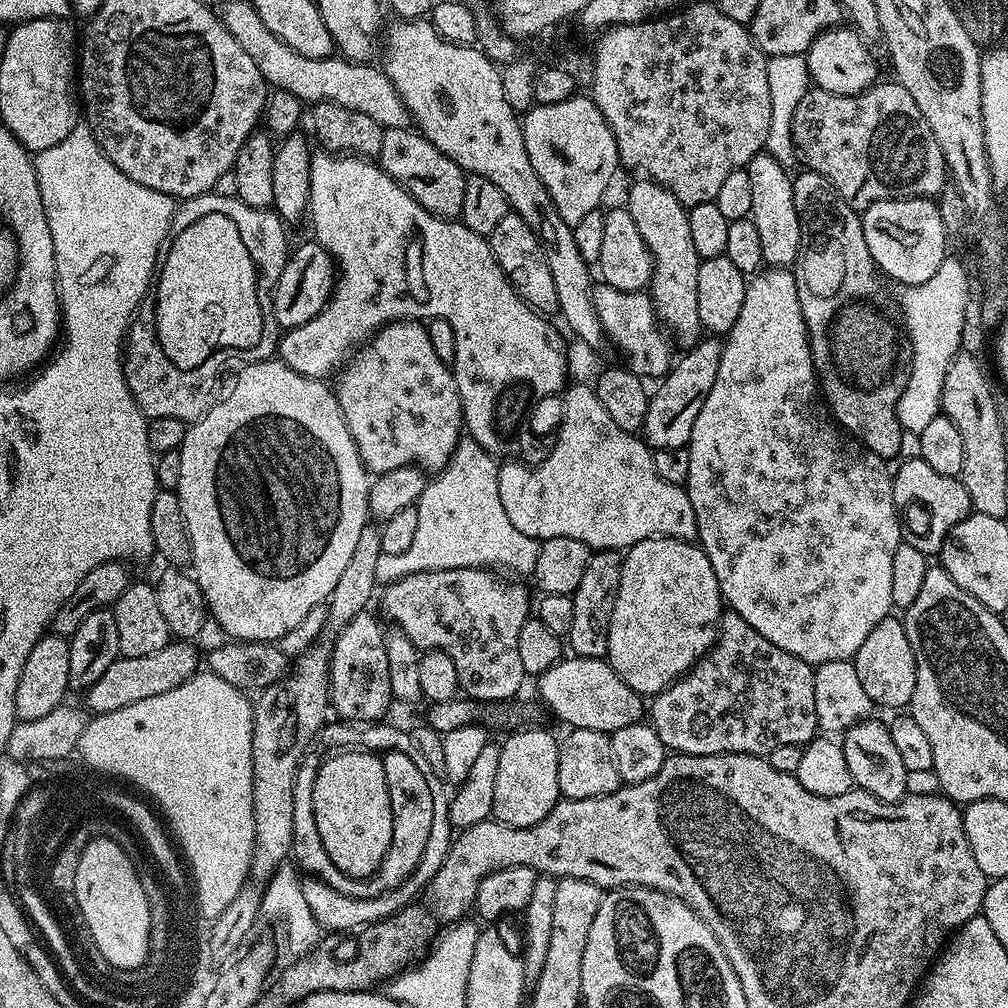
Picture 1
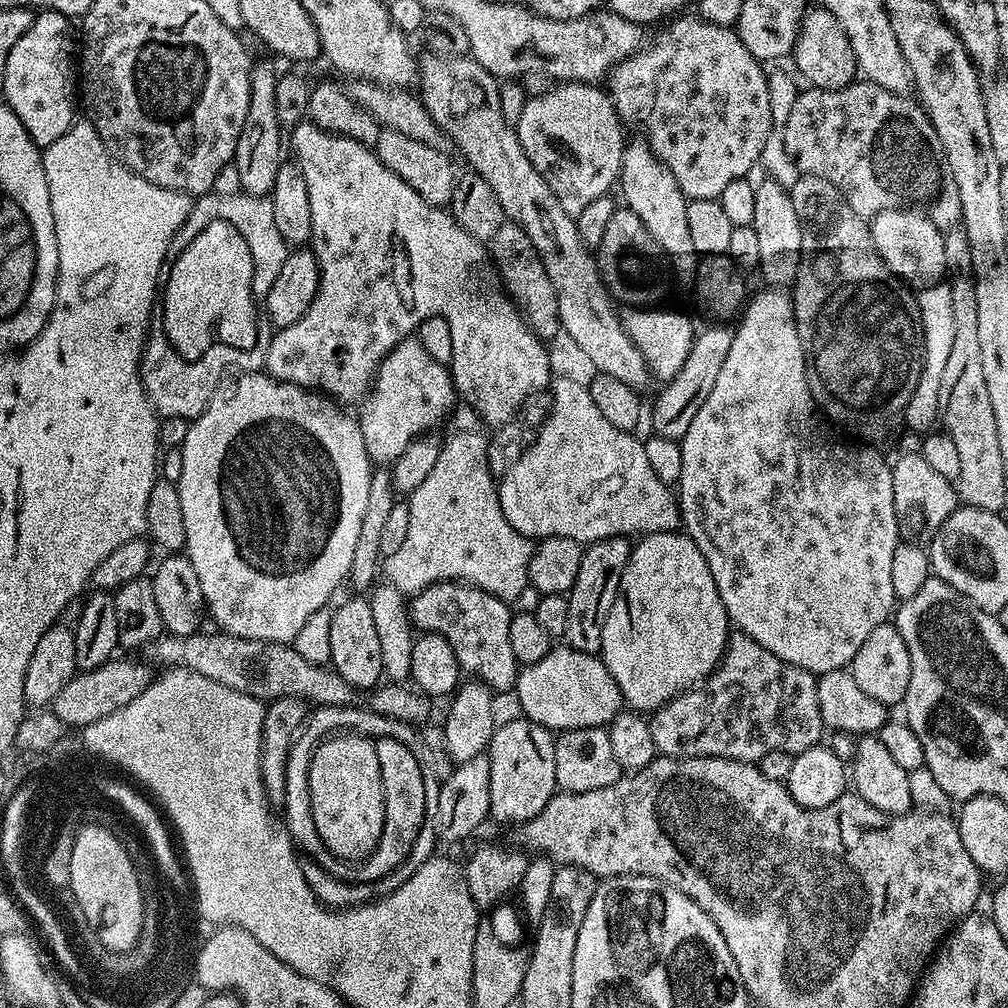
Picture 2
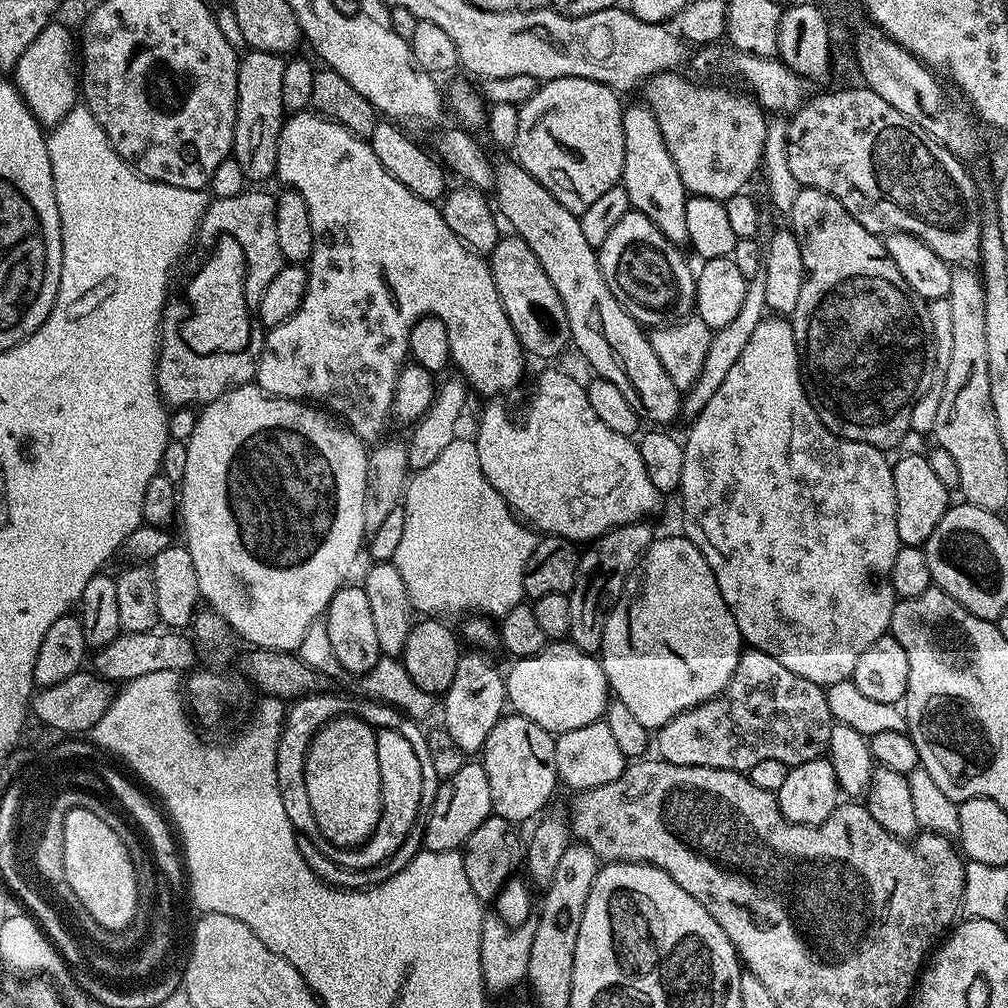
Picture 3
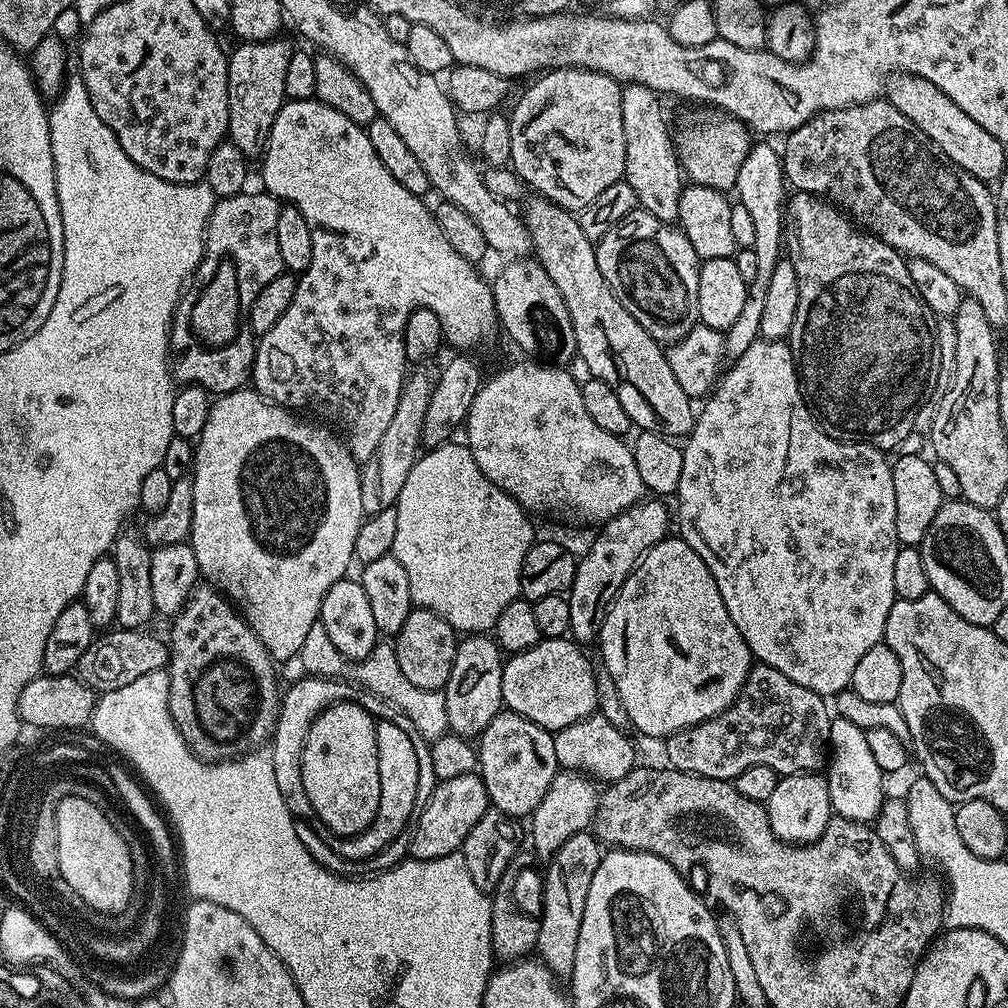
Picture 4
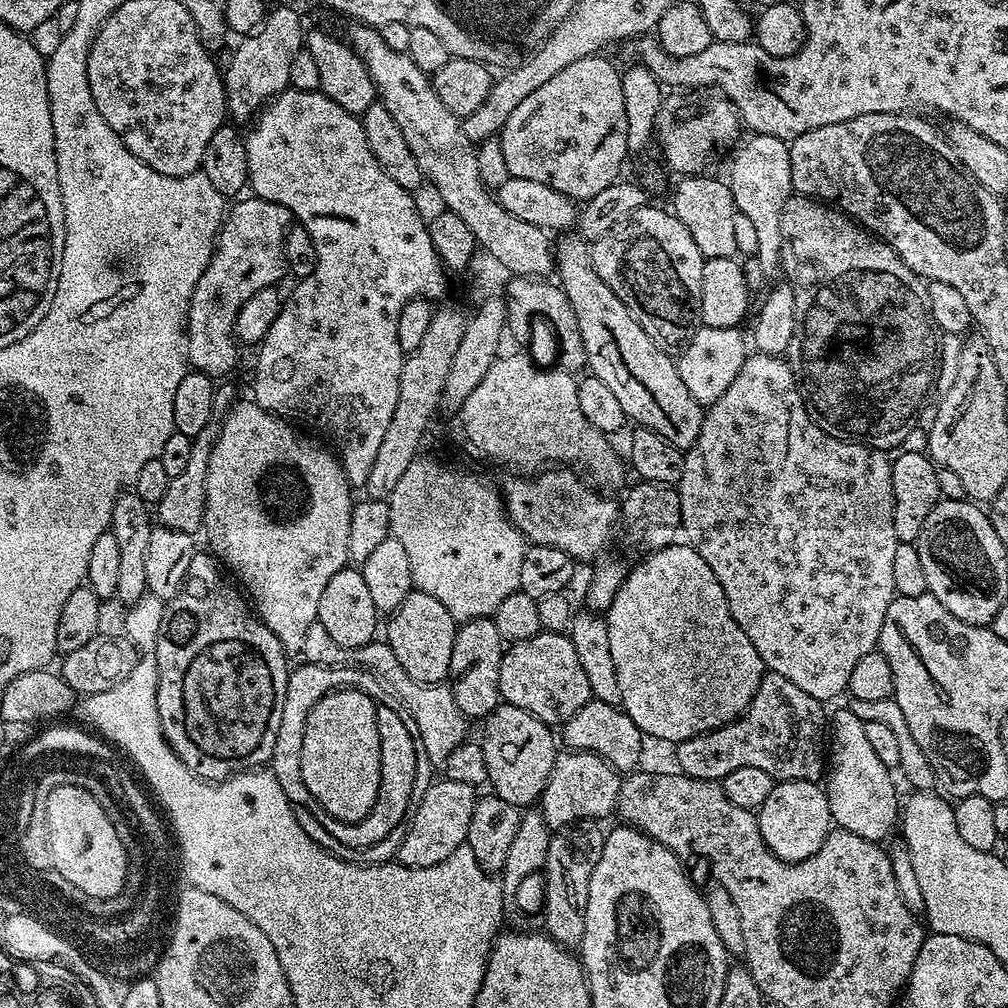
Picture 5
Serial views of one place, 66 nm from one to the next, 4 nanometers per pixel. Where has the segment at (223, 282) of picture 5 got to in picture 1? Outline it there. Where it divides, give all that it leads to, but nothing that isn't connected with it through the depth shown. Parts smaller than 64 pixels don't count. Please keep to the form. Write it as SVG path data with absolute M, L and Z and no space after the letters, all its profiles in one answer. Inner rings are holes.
M205 194L196 196L193 200L183 201L177 207L176 214L172 217L172 225L168 227L168 232L174 232L174 226L176 232L182 230L184 226L188 226L190 222L194 222L196 218L200 218L206 212L224 212L234 222L236 232L248 244L248 262L258 273L258 290L260 291L262 326L264 327L263 339L266 342L266 346L275 349L278 344L278 325L274 318L274 310L272 309L272 291L275 290L278 278L282 274L282 266L288 261L290 255L290 243L288 244L288 236L284 233L284 228L286 228L285 221L281 220L275 211L267 208L246 206L241 200L236 199L235 196ZM146 293L144 301L141 302L139 308L136 309L136 315L132 321L132 325L128 328L126 343L124 346L124 377L128 383L130 394L136 399L136 404L143 411L145 417L151 419L158 418L176 418L185 422L195 422L208 411L210 407L210 399L208 395L212 392L212 387L216 384L216 379L220 376L220 371L228 364L242 361L242 354L234 350L230 350L227 354L218 354L218 356L210 356L210 362L198 362L198 366L192 367L192 370L182 370L172 356L168 356L166 346L162 342L162 338L158 336L154 322L152 322L152 295Z

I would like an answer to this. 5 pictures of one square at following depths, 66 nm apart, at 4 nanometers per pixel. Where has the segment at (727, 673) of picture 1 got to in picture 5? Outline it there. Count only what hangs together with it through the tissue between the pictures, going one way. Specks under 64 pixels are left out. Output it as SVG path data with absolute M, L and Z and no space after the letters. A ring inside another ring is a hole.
M765 671L760 680L758 690L750 702L748 709L737 720L723 724L713 732L695 736L675 745L675 767L683 775L699 780L715 780L723 782L730 770L738 770L742 766L754 766L758 770L766 770L773 781L782 780L814 780L819 781L826 772L826 712L825 705L818 698L810 698L806 690L794 686L790 678L782 678L782 674Z

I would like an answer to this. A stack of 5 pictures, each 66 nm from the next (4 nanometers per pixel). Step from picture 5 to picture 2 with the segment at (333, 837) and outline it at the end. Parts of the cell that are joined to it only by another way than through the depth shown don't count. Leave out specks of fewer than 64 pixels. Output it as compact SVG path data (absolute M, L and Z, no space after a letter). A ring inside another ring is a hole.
M306 720L304 727L292 741L292 748L286 758L286 790L282 801L285 824L283 827L291 836L293 845L303 853L300 856L302 878L306 878L309 890L329 910L343 910L357 904L367 904L393 892L398 886L398 880L388 875L411 854L412 847L420 840L420 831L423 830L424 823L427 820L429 823L430 809L434 804L433 789L428 789L428 780L433 779L432 770L419 755L416 757L404 742L403 739L394 736L375 741L376 753L380 756L378 766L382 774L386 806L382 838L371 854L351 864L333 854L322 842L322 838L318 838L318 829L314 827L314 818L310 810L310 762L317 744L321 743L316 737L316 720ZM351 876L356 880L376 881L373 884L351 884L348 881ZM383 876L388 877L380 880Z

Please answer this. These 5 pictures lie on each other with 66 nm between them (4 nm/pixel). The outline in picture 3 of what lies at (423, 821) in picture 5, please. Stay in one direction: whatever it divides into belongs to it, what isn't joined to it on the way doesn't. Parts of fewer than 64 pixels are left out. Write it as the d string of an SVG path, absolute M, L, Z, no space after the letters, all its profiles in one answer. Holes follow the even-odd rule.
M466 762L462 766L462 770L458 770L458 774L450 774L450 778L440 780L438 786L440 789L435 789L431 805L426 812L428 833L424 836L423 847L429 852L454 852L463 849L464 844L470 838L470 834L474 834L474 830L478 830L478 826L482 826L482 822L486 822L486 818L493 815L490 778L486 778L483 763Z

